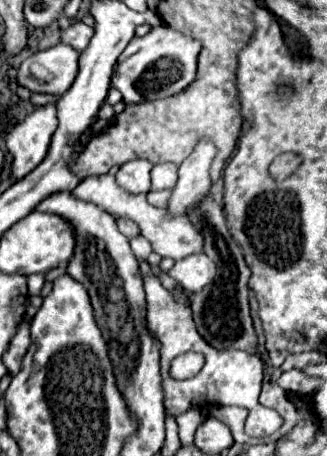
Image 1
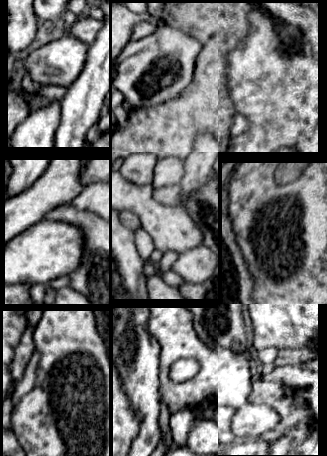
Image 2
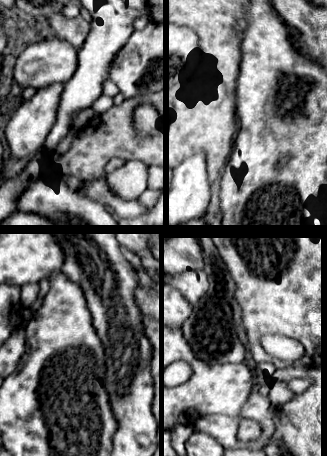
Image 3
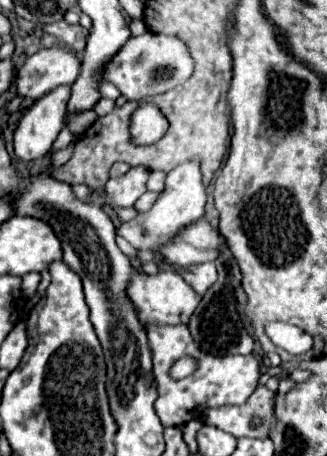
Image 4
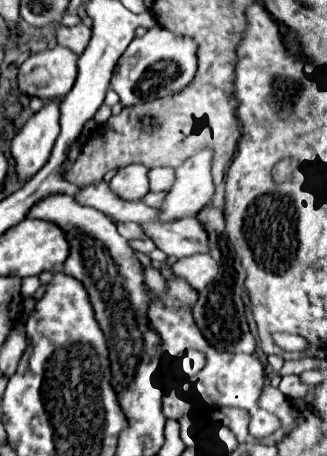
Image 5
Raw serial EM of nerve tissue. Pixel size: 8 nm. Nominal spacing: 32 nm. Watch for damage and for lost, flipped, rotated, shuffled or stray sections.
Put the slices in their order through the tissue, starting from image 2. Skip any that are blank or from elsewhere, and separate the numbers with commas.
2, 1, 5, 3, 4

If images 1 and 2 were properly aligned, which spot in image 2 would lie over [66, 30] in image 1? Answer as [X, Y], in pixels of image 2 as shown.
[72, 22]

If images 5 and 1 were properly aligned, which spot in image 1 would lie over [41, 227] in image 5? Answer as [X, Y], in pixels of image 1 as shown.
[42, 223]

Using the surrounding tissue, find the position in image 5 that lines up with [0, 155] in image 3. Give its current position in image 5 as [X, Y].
[8, 170]

